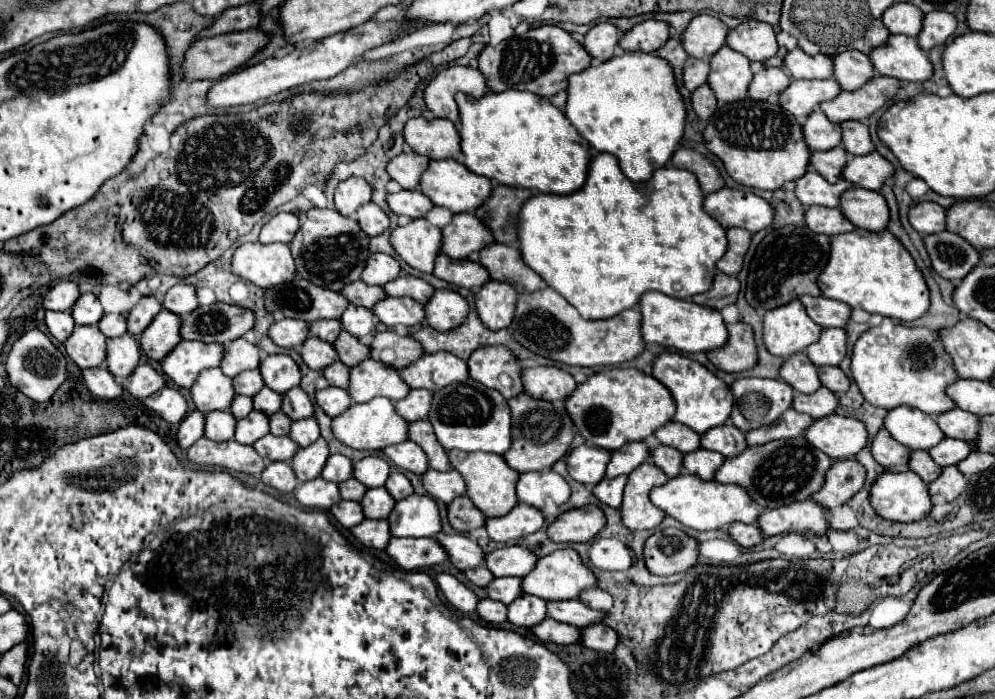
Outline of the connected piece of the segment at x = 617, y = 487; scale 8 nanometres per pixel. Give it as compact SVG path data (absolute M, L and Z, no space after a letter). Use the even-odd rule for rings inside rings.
M605 477L603 481L599 481L599 483L593 487L593 495L595 495L601 503L605 503L605 505L609 505L609 507L613 507L613 509L619 509L621 499L623 499L625 483L627 483L627 477L615 477L615 479L607 479L607 477Z

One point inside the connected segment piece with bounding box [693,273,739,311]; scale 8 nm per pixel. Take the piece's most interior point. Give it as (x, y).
(724, 290)

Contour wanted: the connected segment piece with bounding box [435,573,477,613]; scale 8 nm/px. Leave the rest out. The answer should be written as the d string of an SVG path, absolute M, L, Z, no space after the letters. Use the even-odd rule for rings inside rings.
M441 573L437 575L437 587L443 591L443 595L447 597L447 601L463 611L463 613L473 613L475 605L477 605L477 597L473 591L469 591L461 581L457 581L453 575L449 573Z

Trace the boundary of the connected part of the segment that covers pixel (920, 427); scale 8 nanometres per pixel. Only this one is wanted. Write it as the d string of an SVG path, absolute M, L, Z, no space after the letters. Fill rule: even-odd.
M907 405L891 409L883 419L883 429L887 429L897 443L911 451L931 449L943 439L943 433L939 433L939 427L931 415L919 413Z

